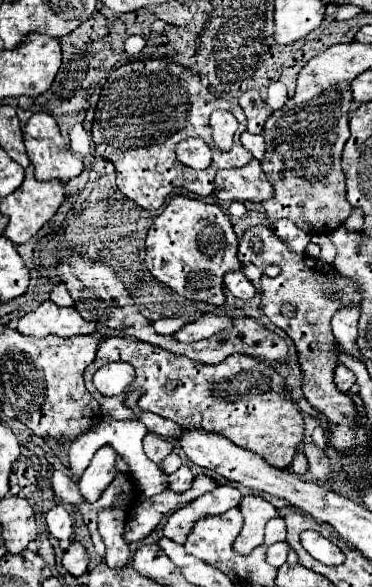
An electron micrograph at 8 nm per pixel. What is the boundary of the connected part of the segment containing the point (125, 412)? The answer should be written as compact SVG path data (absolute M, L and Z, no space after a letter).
M104 337L98 345L94 363L88 365L88 369L84 371L84 381L86 389L100 403L102 415L114 419L132 419L136 417L136 413L124 405L126 393L106 397L98 393L92 383L96 369L112 361L126 361L134 365L136 379L128 387L128 391L146 391L138 401L138 407L142 411L178 421L182 429L200 429L224 435L234 445L258 453L274 467L286 469L304 439L304 419L296 403L284 397L284 377L264 361L234 353L218 365L202 365L198 361L190 361L188 357L170 353L150 343L140 343L124 337Z

